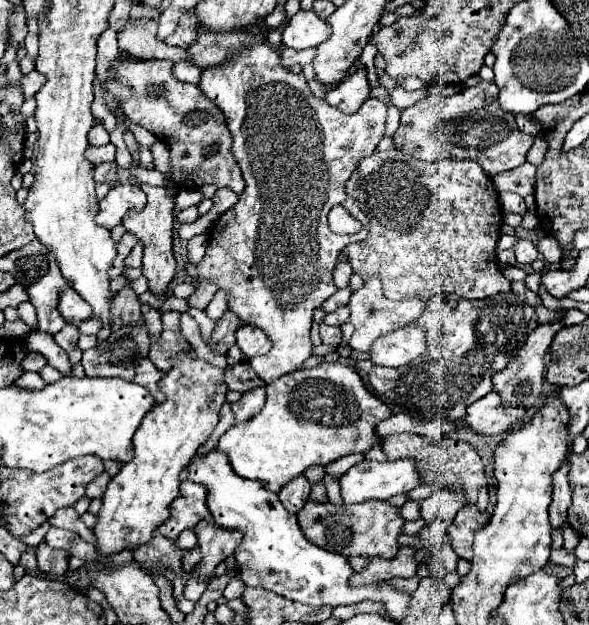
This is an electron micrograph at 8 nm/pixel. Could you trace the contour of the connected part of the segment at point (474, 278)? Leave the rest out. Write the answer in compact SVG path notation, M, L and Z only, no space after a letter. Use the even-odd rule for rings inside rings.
M389 148L385 152L379 152L375 150L371 156L363 158L357 166L357 170L351 174L351 178L345 182L345 192L349 196L353 196L361 210L367 214L369 218L369 236L363 240L363 242L357 242L357 244L351 244L347 246L341 256L347 258L347 262L351 264L353 272L359 274L363 280L369 280L373 276L379 276L381 278L381 284L383 284L383 294L389 298L389 300L405 300L405 298L421 298L421 300L429 300L433 298L435 294L457 294L459 298L467 298L467 300L477 300L477 298L487 298L487 296L493 296L493 294L499 294L499 292L509 292L509 280L501 274L499 266L497 266L497 240L501 236L501 206L499 206L499 200L497 200L497 190L493 186L493 180L491 176L487 176L481 166L477 166L477 162L469 162L469 160L437 160L437 162L421 162L413 156L407 156L407 154L401 154L397 148Z

